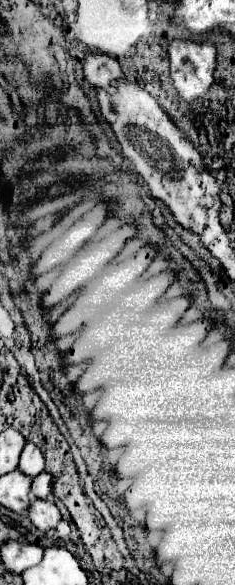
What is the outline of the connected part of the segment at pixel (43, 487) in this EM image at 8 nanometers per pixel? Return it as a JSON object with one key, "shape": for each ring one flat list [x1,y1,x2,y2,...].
{"shape":[[43,471,41,475,37,475,33,479,33,489,31,491,35,493,37,499,47,499,53,493,53,475,47,473,47,471]]}

